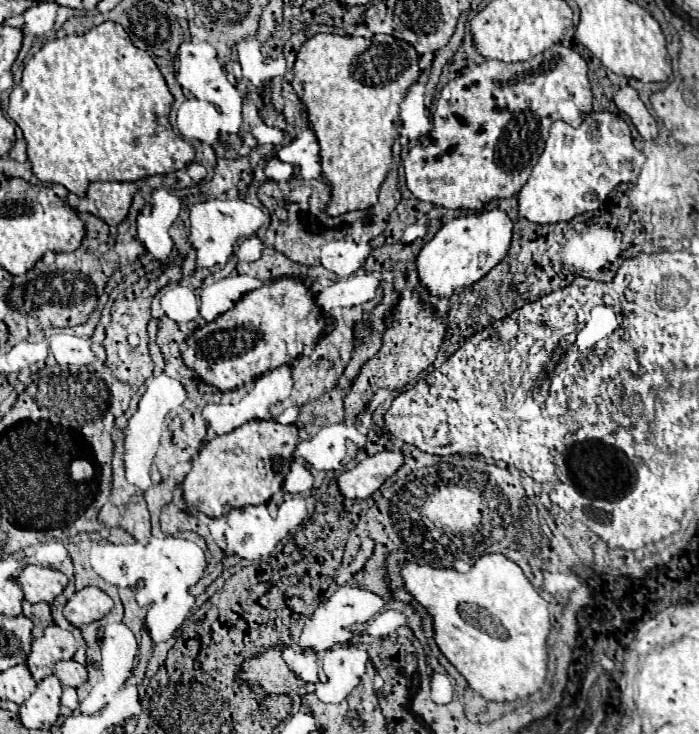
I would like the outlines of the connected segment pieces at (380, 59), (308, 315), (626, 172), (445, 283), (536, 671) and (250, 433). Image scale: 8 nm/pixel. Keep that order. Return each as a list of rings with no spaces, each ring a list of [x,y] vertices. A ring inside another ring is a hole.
[[[316,34],[308,38],[296,54],[292,86],[308,112],[308,122],[320,142],[322,174],[332,186],[332,200],[326,208],[328,216],[340,216],[350,210],[364,210],[378,202],[378,192],[392,166],[392,144],[398,138],[400,102],[408,88],[418,80],[418,52],[412,44],[388,34],[372,38]]]
[[[284,278],[248,292],[232,310],[198,328],[186,344],[182,358],[200,380],[220,390],[234,390],[256,376],[290,364],[308,346],[314,346],[322,332],[332,330],[332,318],[322,316],[314,294],[302,280]]]
[[[586,112],[584,122],[578,128],[572,128],[562,120],[554,122],[544,152],[518,194],[520,216],[536,224],[554,224],[570,220],[582,212],[598,210],[608,192],[618,186],[618,178],[620,182],[638,180],[640,170],[632,170],[630,150],[632,164],[644,164],[646,156],[634,148],[630,126],[618,114]]]
[[[500,208],[460,216],[446,222],[416,258],[420,282],[428,286],[430,294],[444,298],[450,298],[454,290],[478,282],[506,256],[512,240],[512,228],[512,220]]]
[[[486,554],[466,574],[456,572],[452,568],[438,570],[430,566],[404,562],[402,578],[406,590],[432,614],[438,648],[466,678],[468,686],[476,690],[482,698],[492,702],[526,700],[544,686],[548,674],[546,640],[550,634],[548,602],[528,582],[522,568],[516,562],[508,560],[502,554]]]
[[[250,420],[228,434],[216,436],[192,460],[192,470],[188,472],[188,476],[184,478],[184,484],[182,484],[184,500],[188,504],[196,506],[200,512],[204,512],[210,518],[224,516],[232,508],[244,508],[244,506],[262,504],[262,502],[270,500],[280,490],[286,474],[290,472],[290,464],[294,460],[292,452],[298,442],[300,442],[300,436],[298,436],[296,424],[280,424],[274,420]]]

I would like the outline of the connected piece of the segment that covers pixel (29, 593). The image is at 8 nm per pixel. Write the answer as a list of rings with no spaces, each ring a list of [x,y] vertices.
[[[26,566],[20,576],[18,584],[24,590],[24,598],[28,602],[52,602],[68,584],[68,578],[54,568],[42,566]]]

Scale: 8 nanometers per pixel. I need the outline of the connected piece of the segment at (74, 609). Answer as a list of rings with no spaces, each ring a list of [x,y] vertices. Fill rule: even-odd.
[[[88,586],[82,588],[74,594],[74,598],[70,598],[64,606],[64,616],[72,626],[84,626],[84,624],[92,624],[104,616],[108,616],[108,612],[112,610],[112,598],[102,592],[100,588]]]

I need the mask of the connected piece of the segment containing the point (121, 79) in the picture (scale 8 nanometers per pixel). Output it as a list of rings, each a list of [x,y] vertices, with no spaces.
[[[104,22],[104,24],[92,28],[90,32],[82,34],[82,36],[64,36],[64,38],[56,38],[56,40],[46,42],[24,66],[22,82],[10,94],[8,114],[24,132],[24,138],[28,142],[28,160],[32,164],[32,172],[36,174],[36,178],[44,184],[60,184],[76,196],[86,196],[90,182],[112,182],[112,180],[136,182],[136,180],[142,180],[142,178],[148,178],[148,176],[154,176],[154,174],[168,174],[168,172],[182,170],[194,160],[194,148],[182,136],[176,136],[170,122],[168,122],[172,102],[174,102],[174,96],[170,94],[166,80],[164,80],[162,72],[158,70],[156,62],[152,60],[152,56],[148,52],[136,48],[128,40],[128,34],[124,32],[124,28],[120,24]]]

